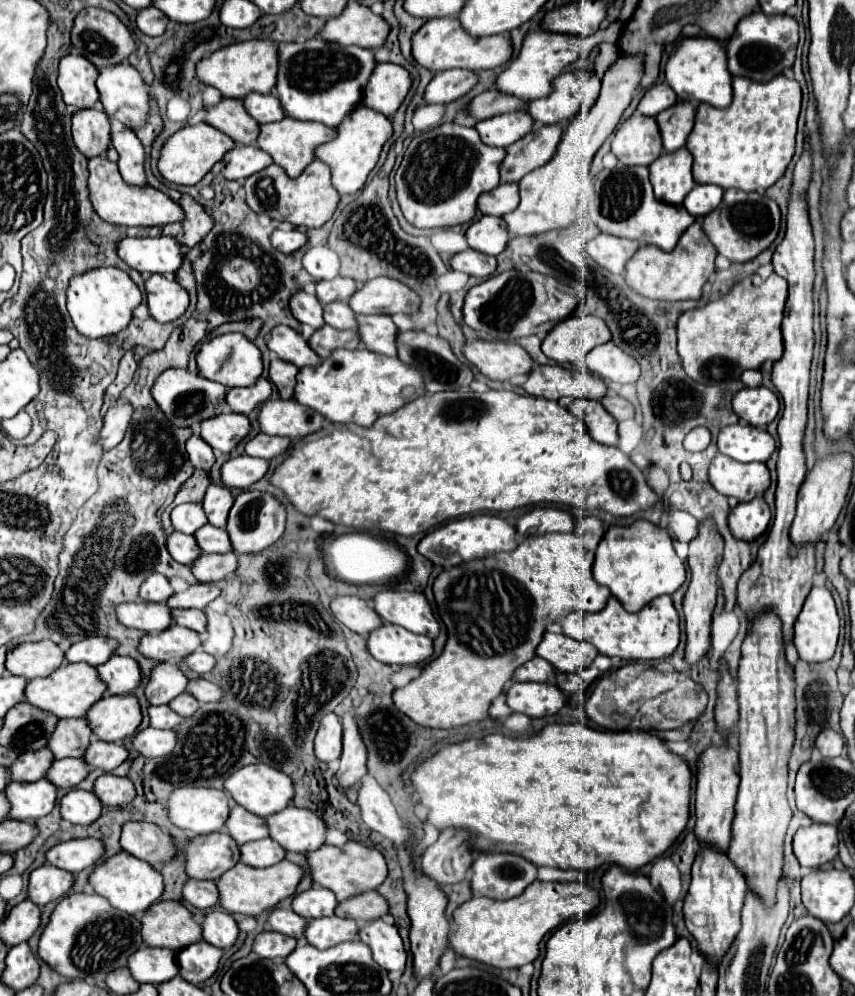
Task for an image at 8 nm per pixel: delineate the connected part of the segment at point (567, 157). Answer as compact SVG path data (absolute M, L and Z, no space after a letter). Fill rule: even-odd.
M617 56L617 60L607 68L603 76L601 94L595 102L595 106L587 114L577 114L569 128L563 132L563 138L557 146L557 154L553 160L537 170L533 170L529 176L525 176L519 182L519 194L521 204L517 210L503 216L507 222L511 236L533 236L549 230L567 228L575 220L575 206L579 202L581 192L581 178L589 176L591 160L595 152L601 148L607 136L613 134L615 126L619 124L623 112L631 104L633 92L639 88L643 74L643 56Z

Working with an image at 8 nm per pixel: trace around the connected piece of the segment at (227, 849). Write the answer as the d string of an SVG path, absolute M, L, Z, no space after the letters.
M225 832L191 838L185 854L187 874L195 880L219 880L239 862L239 848Z

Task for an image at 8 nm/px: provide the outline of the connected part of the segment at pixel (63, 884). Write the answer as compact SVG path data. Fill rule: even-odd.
M43 864L41 868L35 868L29 876L29 900L45 906L65 896L71 890L73 882L75 878L71 872L51 864Z

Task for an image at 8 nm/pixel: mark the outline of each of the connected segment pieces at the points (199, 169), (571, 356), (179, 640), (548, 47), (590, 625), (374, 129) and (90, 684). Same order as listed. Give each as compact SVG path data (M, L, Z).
M199 122L195 126L185 126L179 132L175 132L163 146L161 150L161 158L159 158L159 172L165 180L173 182L173 184L183 184L183 186L193 186L197 184L211 168L215 162L219 162L223 158L225 152L229 152L231 148L235 148L235 142L223 134L221 130Z
M569 316L559 322L543 340L547 358L563 364L583 360L595 346L611 340L611 330L597 316Z
M173 624L165 632L159 634L145 634L139 644L139 652L147 658L153 658L157 662L169 662L175 658L187 658L197 648L201 648L203 640L201 634Z
M535 30L529 32L523 40L523 48L517 56L517 60L513 60L497 78L497 90L505 92L505 94L513 94L519 98L527 98L527 100L535 100L535 98L545 98L551 94L553 90L553 80L563 72L565 66L577 62L579 56L587 58L593 50L593 46L597 46L597 40L591 38L581 38L581 36L569 36L569 34L555 34L555 32L547 32L547 30Z
M611 596L601 612L571 614L561 622L561 626L565 628L567 636L593 644L599 654L617 656L623 660L663 660L675 652L681 638L679 616L673 608L671 596L659 596L635 614L623 610L621 602Z
M359 106L357 110L353 110L353 114L349 114L349 118L345 118L345 122L341 122L341 126L337 126L337 132L339 132L337 138L319 146L315 150L315 156L325 164L329 164L333 186L341 196L355 194L363 188L369 172L375 168L383 144L393 134L393 126L389 118L383 116L381 112L373 112L367 106Z
M79 662L79 664L63 664L51 676L31 680L25 688L25 696L29 704L47 710L51 714L57 714L59 718L81 718L97 700L103 698L105 690L107 684L99 678L99 672L93 666Z

